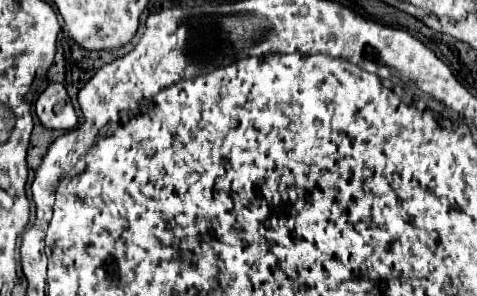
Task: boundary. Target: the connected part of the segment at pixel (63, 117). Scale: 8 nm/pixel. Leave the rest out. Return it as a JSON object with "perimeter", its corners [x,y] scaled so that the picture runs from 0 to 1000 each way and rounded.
{"perimeter":[[[107,280],[78,334],[73,382],[99,436],[153,436],[161,429],[161,382],[128,280]]]}

